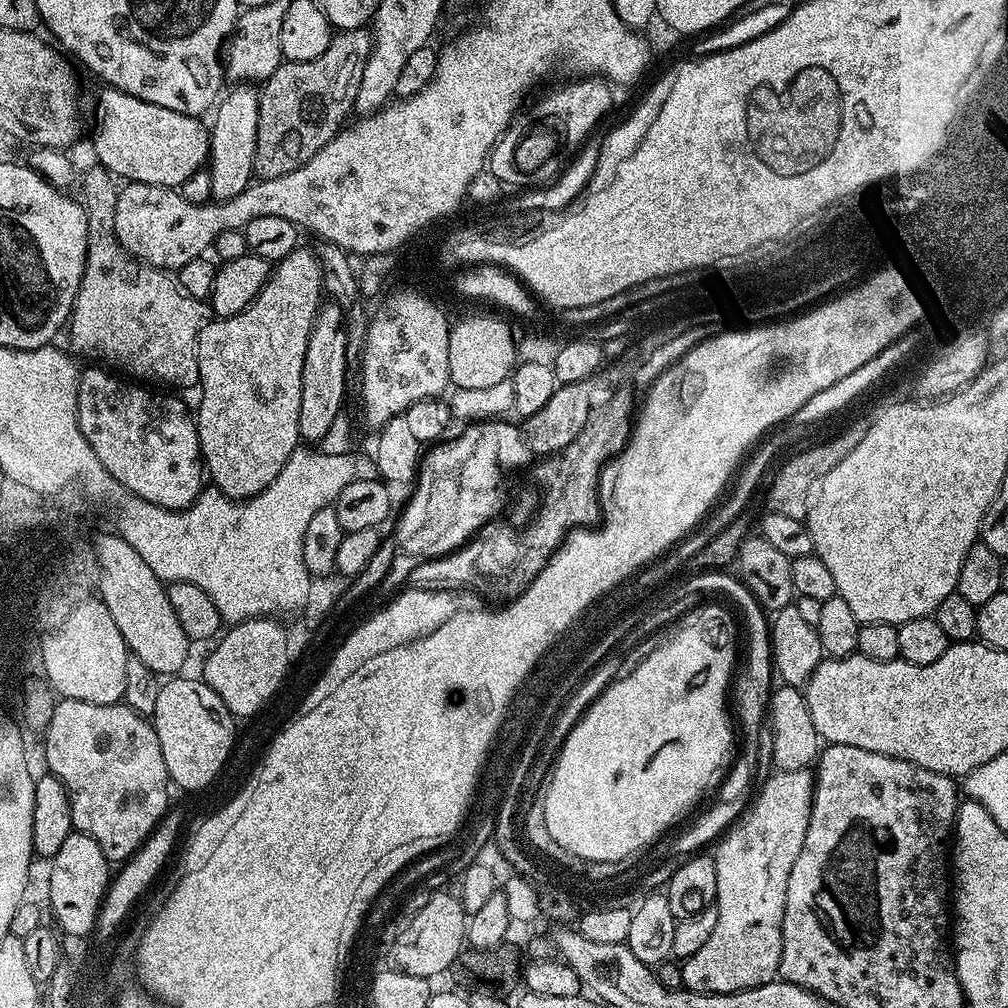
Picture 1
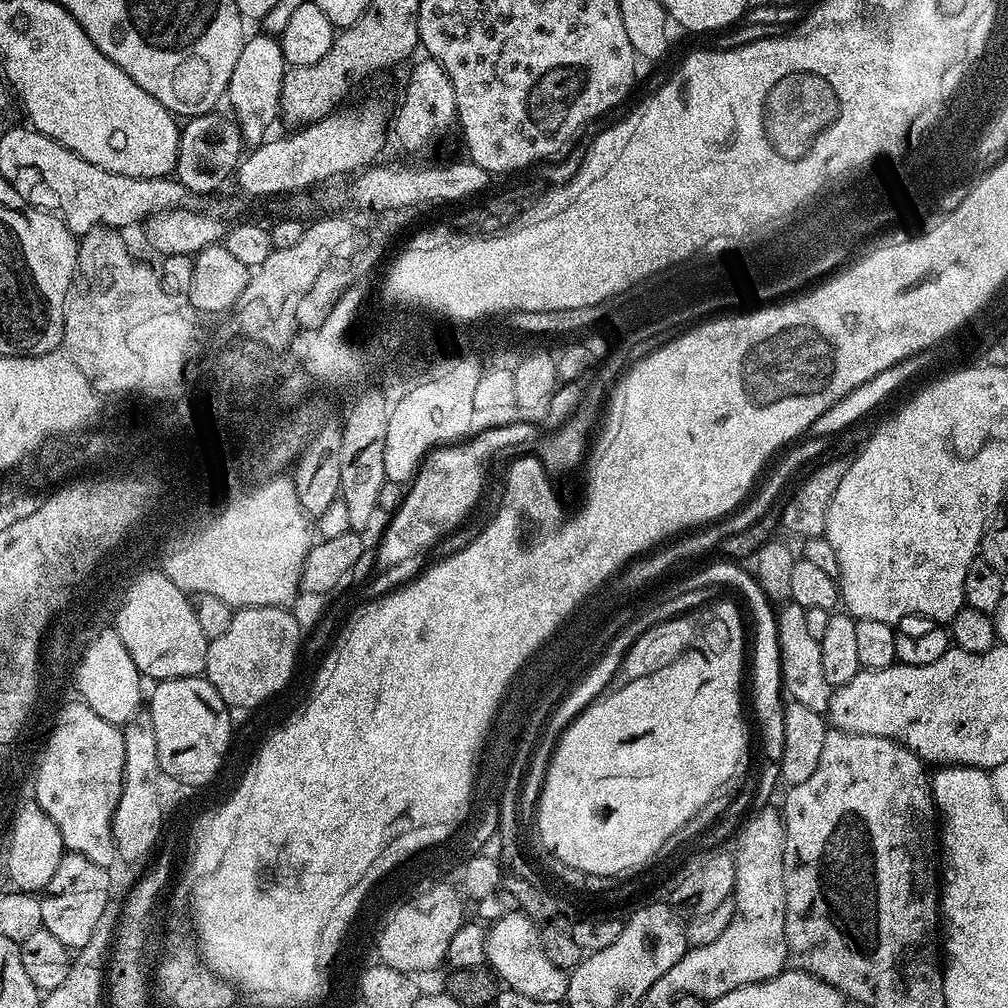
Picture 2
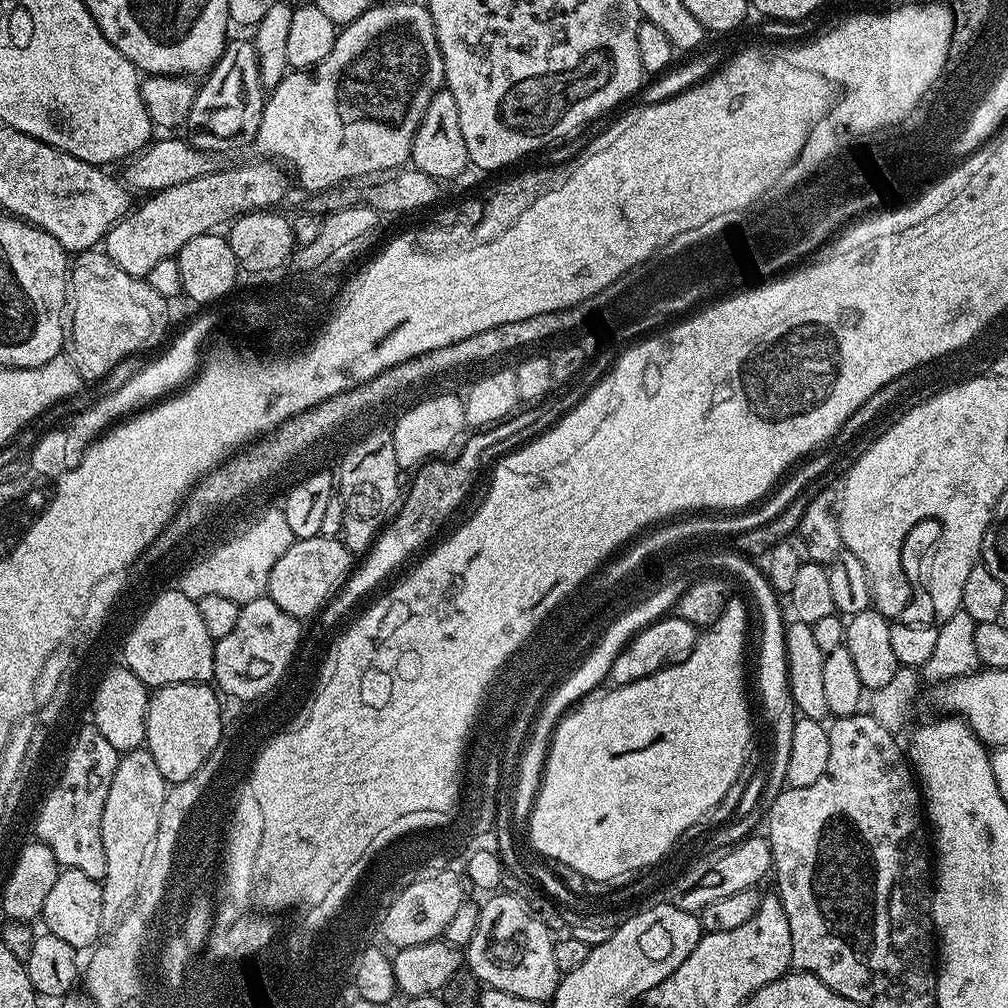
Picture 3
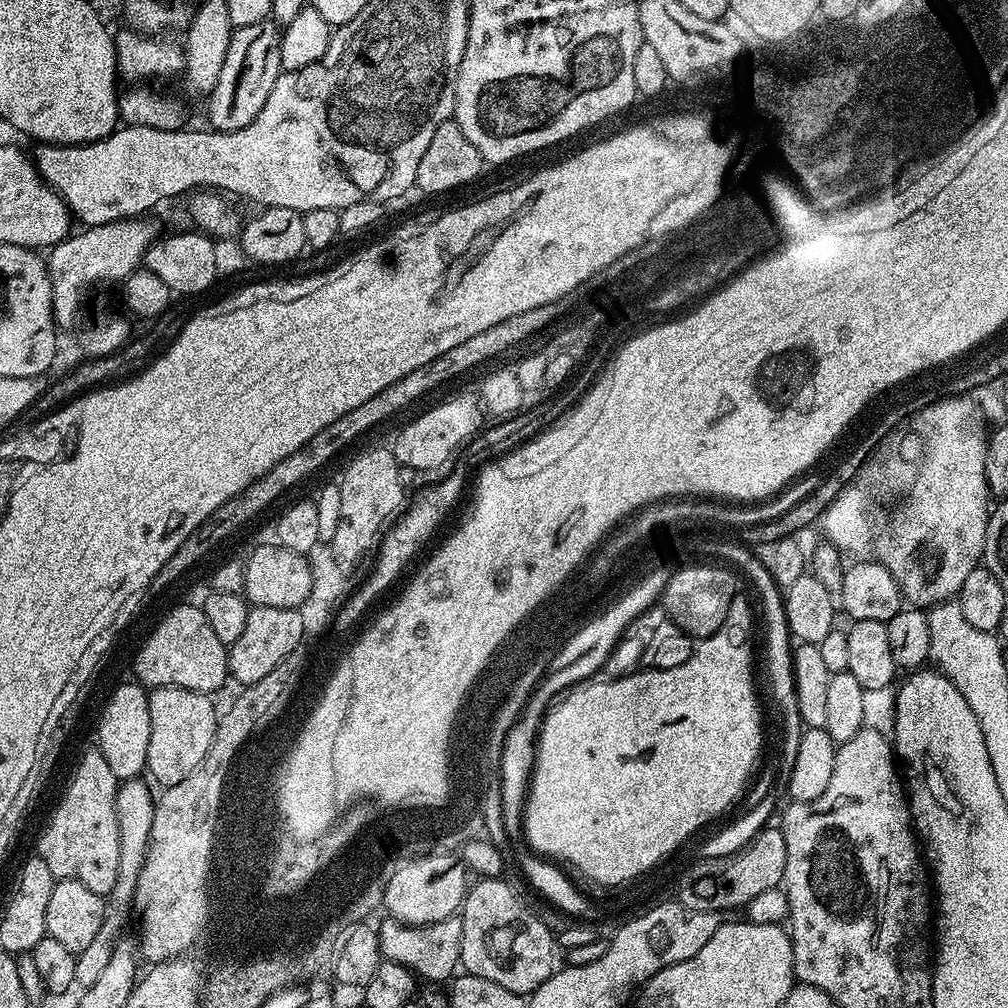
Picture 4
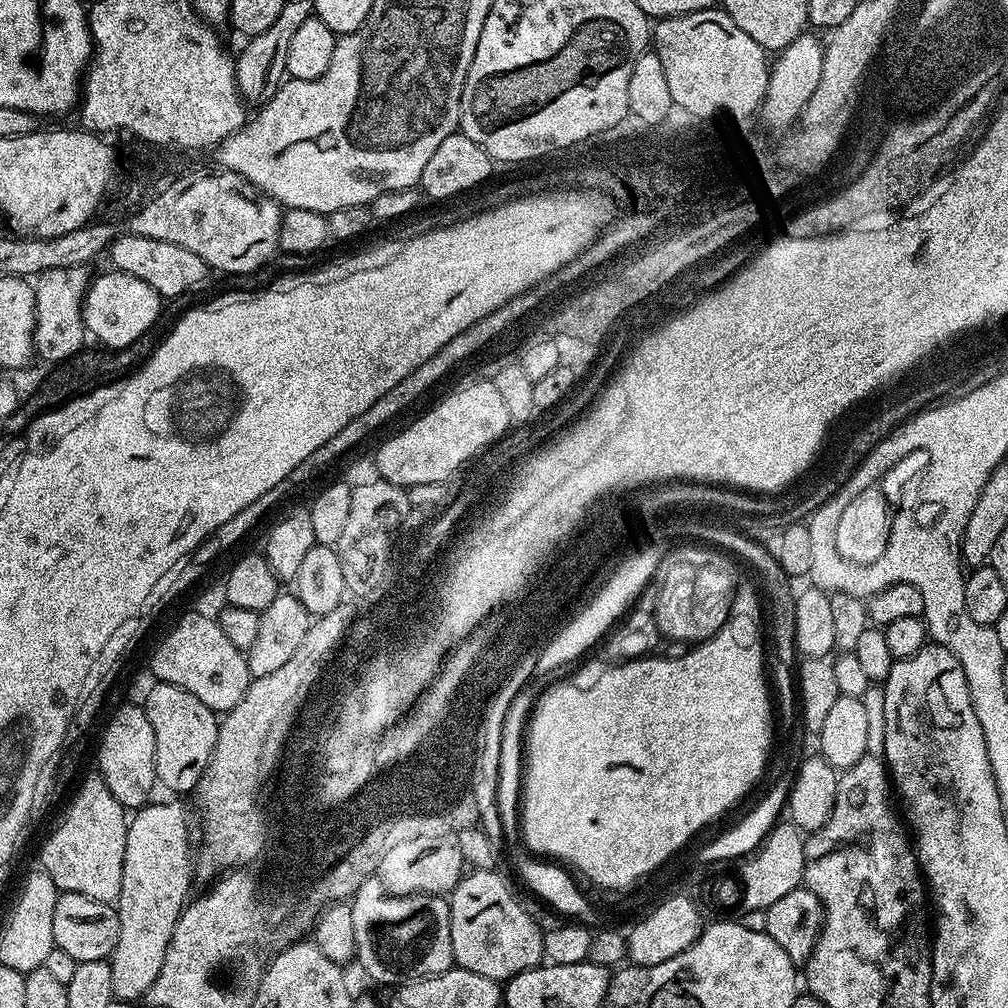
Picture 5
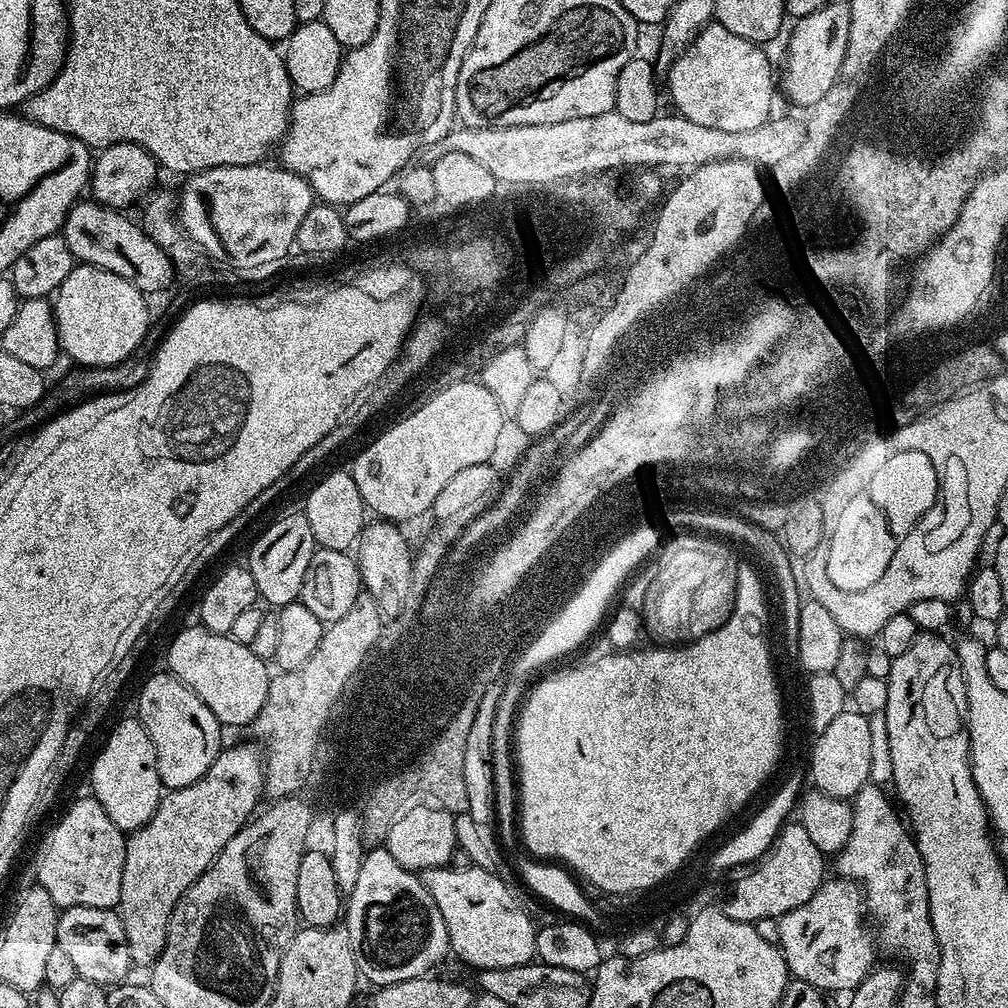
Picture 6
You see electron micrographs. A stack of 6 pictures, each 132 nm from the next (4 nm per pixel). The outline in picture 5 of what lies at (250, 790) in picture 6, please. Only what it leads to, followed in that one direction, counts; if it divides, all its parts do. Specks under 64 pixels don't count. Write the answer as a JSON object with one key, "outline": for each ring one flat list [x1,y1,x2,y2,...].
{"outline":[[149,802,129,819,126,834,126,854,122,866,122,890,116,913,120,919,118,942,114,946,112,966,112,995,117,1001,141,1000,148,995,154,978,162,970,174,926,189,899,188,891,194,881,194,844,188,841,188,812,180,804,155,804]]}

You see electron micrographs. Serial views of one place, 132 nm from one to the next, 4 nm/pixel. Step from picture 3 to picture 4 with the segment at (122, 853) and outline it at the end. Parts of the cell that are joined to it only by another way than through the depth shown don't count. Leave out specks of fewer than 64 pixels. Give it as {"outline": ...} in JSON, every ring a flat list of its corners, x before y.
{"outline":[[143,779,123,781,116,790,116,817,118,818,118,882,114,882,114,890,108,893,104,905,104,921,98,928,98,934,90,941,86,950,76,953,74,974,76,984,81,989,89,988,96,979,106,970,110,962,110,954,114,954,114,946,121,939,124,923,128,920,128,911,133,911,136,899,136,883,140,871,144,868,144,859,148,857,148,843,150,830,154,826,154,810,156,809,156,796,154,792,144,785]]}

